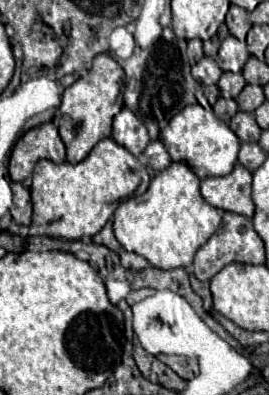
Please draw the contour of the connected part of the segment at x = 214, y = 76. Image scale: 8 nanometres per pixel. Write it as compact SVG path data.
M203 57L195 67L193 67L193 77L205 85L215 85L221 77L221 69L211 57Z

